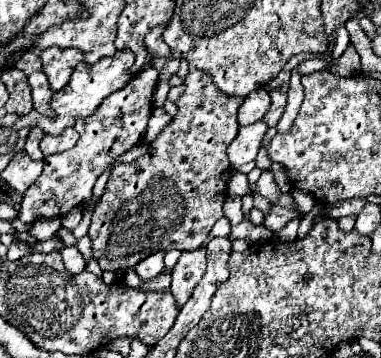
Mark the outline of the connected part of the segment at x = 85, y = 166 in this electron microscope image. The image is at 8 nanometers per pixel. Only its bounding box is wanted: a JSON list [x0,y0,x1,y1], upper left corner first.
[19,67,157,223]

